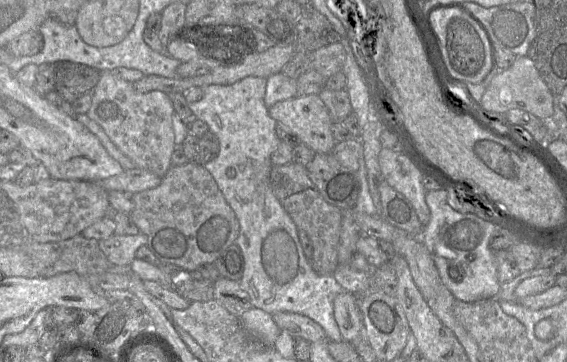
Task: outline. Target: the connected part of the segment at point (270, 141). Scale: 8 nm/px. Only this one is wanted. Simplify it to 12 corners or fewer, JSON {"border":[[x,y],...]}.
{"border":[[267,80],[188,103],[219,141],[203,164],[234,211],[253,307],[343,338],[333,300],[373,289],[359,252],[318,274],[270,185]]}

